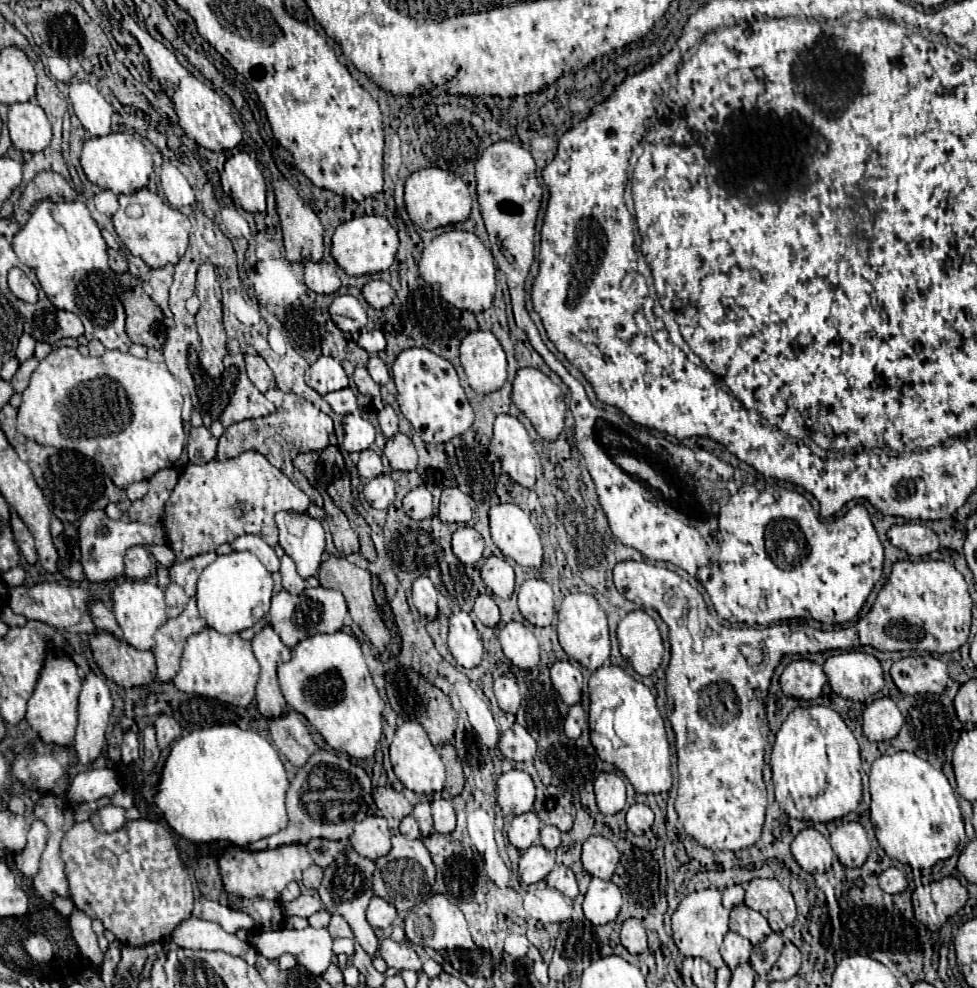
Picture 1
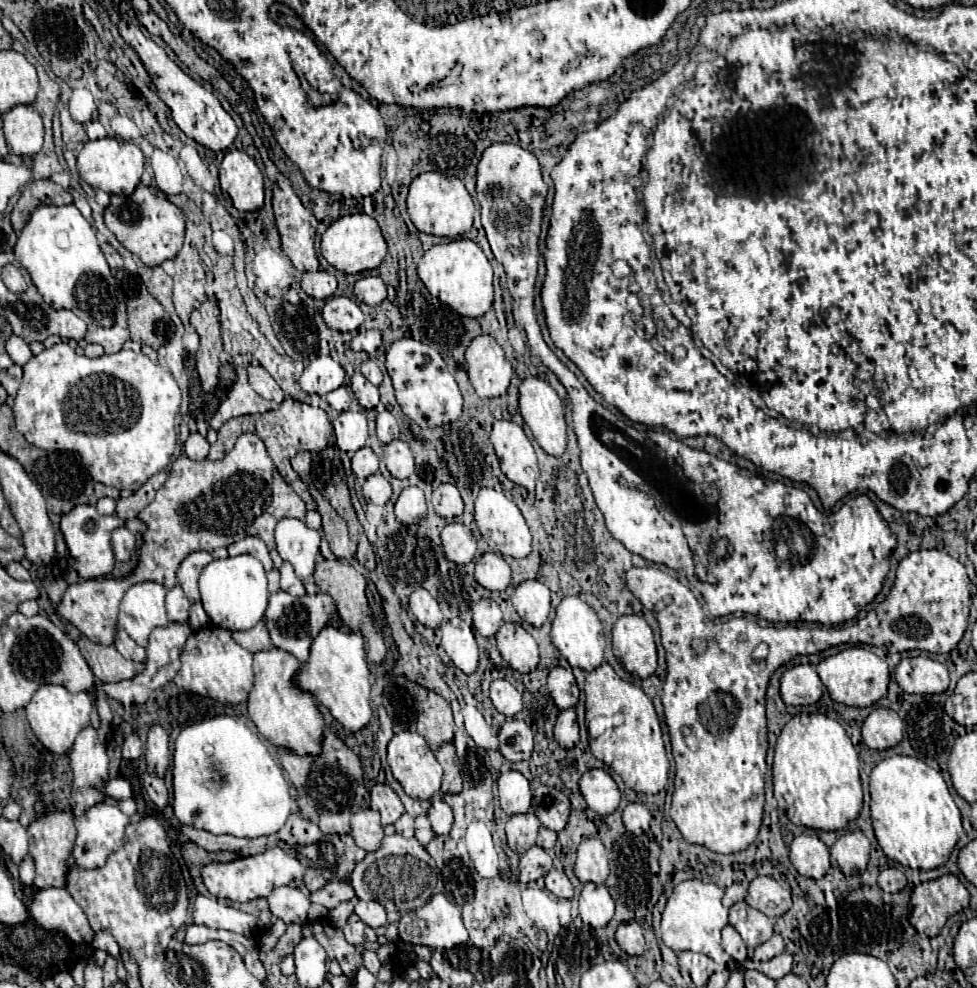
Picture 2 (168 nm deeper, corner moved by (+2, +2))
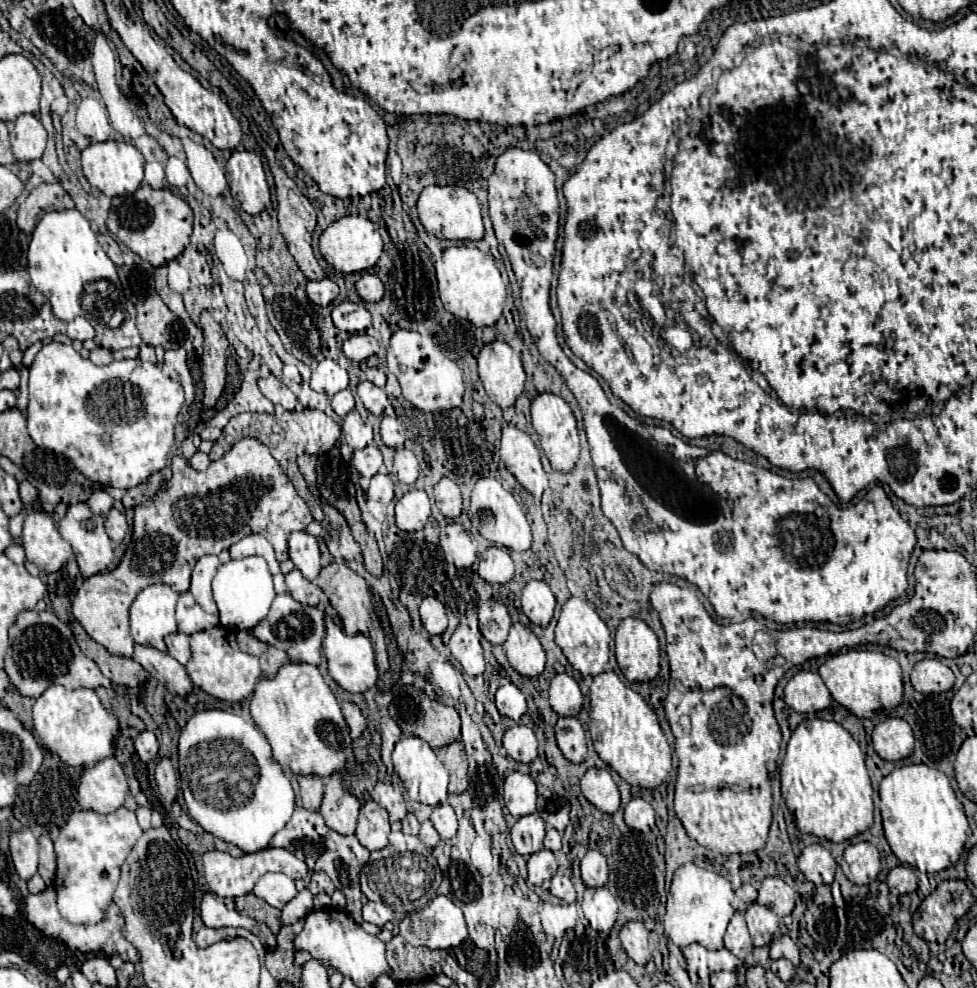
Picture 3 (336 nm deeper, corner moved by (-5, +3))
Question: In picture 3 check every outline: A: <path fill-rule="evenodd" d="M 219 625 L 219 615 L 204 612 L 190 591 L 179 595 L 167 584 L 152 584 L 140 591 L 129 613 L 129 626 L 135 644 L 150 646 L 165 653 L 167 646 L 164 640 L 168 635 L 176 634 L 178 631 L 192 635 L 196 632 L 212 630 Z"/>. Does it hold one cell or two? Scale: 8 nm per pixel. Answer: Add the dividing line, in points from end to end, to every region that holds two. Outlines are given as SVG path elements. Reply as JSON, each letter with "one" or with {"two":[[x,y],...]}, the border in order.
{"A":{"two":[[179,595],[174,608],[176,625],[179,630]]}}

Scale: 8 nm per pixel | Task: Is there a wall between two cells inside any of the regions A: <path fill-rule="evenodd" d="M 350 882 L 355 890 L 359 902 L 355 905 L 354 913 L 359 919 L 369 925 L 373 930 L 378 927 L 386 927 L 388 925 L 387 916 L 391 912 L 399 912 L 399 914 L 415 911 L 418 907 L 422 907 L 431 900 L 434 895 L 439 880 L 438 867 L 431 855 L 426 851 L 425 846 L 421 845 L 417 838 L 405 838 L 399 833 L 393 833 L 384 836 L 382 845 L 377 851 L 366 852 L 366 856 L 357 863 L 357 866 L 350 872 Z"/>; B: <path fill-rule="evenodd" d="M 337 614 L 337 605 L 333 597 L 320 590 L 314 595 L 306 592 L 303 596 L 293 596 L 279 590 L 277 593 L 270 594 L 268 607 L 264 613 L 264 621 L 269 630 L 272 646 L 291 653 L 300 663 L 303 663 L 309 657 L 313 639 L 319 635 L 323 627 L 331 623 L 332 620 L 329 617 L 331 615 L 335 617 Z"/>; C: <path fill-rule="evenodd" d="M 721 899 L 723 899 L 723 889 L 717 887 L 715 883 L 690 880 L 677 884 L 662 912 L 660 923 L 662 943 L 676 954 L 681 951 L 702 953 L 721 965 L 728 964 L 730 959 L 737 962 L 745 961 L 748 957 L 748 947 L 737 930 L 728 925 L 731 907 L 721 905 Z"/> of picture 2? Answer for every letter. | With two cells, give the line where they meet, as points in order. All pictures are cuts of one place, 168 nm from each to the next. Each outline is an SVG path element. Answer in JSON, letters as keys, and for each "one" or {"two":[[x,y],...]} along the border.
{"A":{"two":[[360,900],[376,900],[389,912]]},"B":"one","C":{"two":[[727,923],[720,931],[720,945],[730,958]]}}

